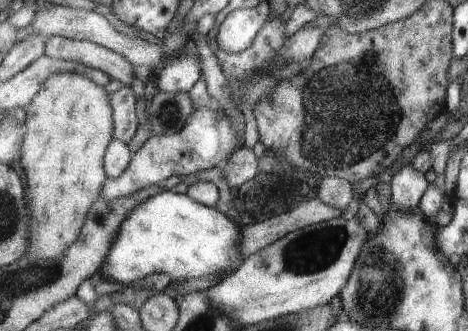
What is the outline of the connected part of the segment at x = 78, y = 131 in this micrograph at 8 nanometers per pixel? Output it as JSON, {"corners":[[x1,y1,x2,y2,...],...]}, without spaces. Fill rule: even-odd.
{"corners":[[57,73,43,84,25,111,26,135,20,160,27,178,26,200,30,208,30,241,25,256,39,263,51,263,63,257,68,248,77,242,89,211,102,196,107,178,105,149,113,139,112,107,105,88,100,84,77,73]]}

